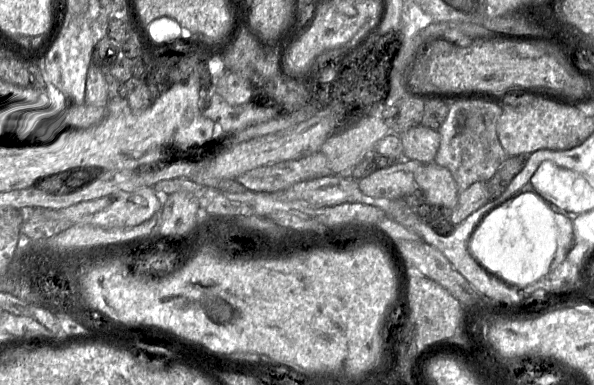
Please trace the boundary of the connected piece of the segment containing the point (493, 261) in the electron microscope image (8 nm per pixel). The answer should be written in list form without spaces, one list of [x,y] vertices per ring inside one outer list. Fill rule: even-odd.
[[[526,190],[490,213],[466,247],[475,261],[488,273],[502,281],[524,288],[553,269],[553,257],[558,247],[558,227],[555,212],[534,190]]]

